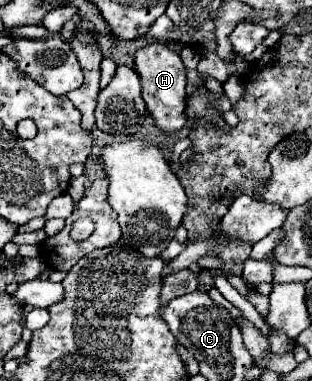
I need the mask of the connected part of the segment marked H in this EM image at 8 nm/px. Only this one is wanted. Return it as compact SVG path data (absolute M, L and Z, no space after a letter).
M150 44L136 54L136 72L142 78L142 98L154 126L166 134L178 132L186 124L186 68L180 56L164 44Z

